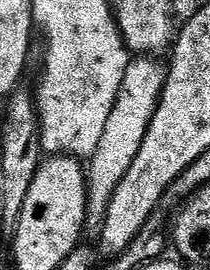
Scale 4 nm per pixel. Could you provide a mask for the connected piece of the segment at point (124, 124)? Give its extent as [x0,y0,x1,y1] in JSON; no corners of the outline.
[85,58,166,231]

